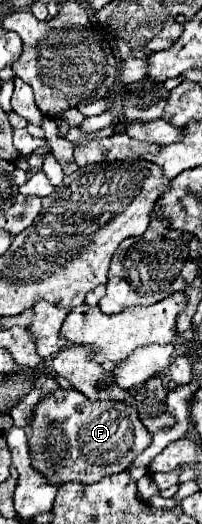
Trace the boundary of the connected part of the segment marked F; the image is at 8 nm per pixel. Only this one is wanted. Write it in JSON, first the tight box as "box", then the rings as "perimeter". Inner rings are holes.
{"box":[29,388,151,484],"perimeter":[[[61,388],[43,396],[31,418],[31,438],[29,438],[29,458],[31,466],[45,476],[49,484],[63,482],[83,482],[95,484],[105,476],[127,470],[133,460],[151,444],[151,434],[145,432],[137,410],[123,402],[91,402],[87,396],[75,388]],[[59,428],[67,440],[67,454],[61,464],[47,461],[53,451],[49,448],[49,432]]]}

